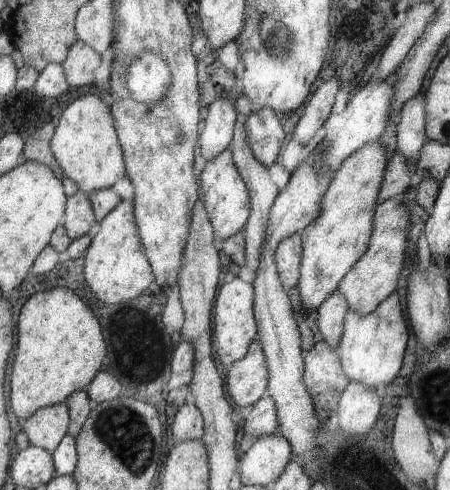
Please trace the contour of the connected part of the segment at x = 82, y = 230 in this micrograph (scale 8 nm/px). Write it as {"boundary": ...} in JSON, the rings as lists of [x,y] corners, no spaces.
{"boundary":[[[77,190],[69,202],[67,202],[67,220],[65,220],[65,230],[71,236],[71,240],[79,240],[91,232],[95,226],[97,216],[95,208],[91,204],[91,196],[85,194],[83,190]]]}

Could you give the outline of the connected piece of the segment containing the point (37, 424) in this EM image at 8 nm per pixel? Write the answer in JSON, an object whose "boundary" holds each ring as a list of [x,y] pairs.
{"boundary":[[[57,404],[39,410],[39,414],[29,420],[25,434],[29,436],[31,446],[43,448],[53,454],[61,446],[65,436],[69,436],[71,422],[71,404]]]}

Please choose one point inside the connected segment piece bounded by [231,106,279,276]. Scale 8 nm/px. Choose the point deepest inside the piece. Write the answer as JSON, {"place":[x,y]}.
{"place":[263,192]}

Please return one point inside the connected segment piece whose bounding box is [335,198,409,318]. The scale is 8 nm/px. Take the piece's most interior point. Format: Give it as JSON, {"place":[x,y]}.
{"place":[375,276]}

